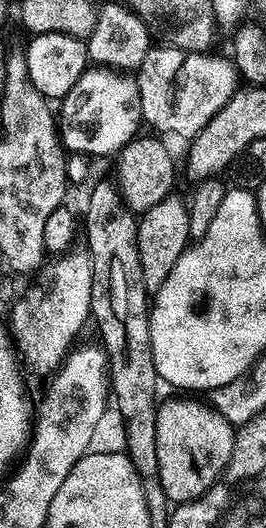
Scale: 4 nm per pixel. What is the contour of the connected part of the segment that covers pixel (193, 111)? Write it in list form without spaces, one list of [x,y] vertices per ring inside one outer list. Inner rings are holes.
[[[151,47],[136,70],[142,120],[147,126],[159,129],[154,130],[159,134],[175,133],[178,137],[193,139],[239,88],[238,70],[233,60],[226,58],[225,61],[214,51],[187,53],[173,47],[165,48]]]

